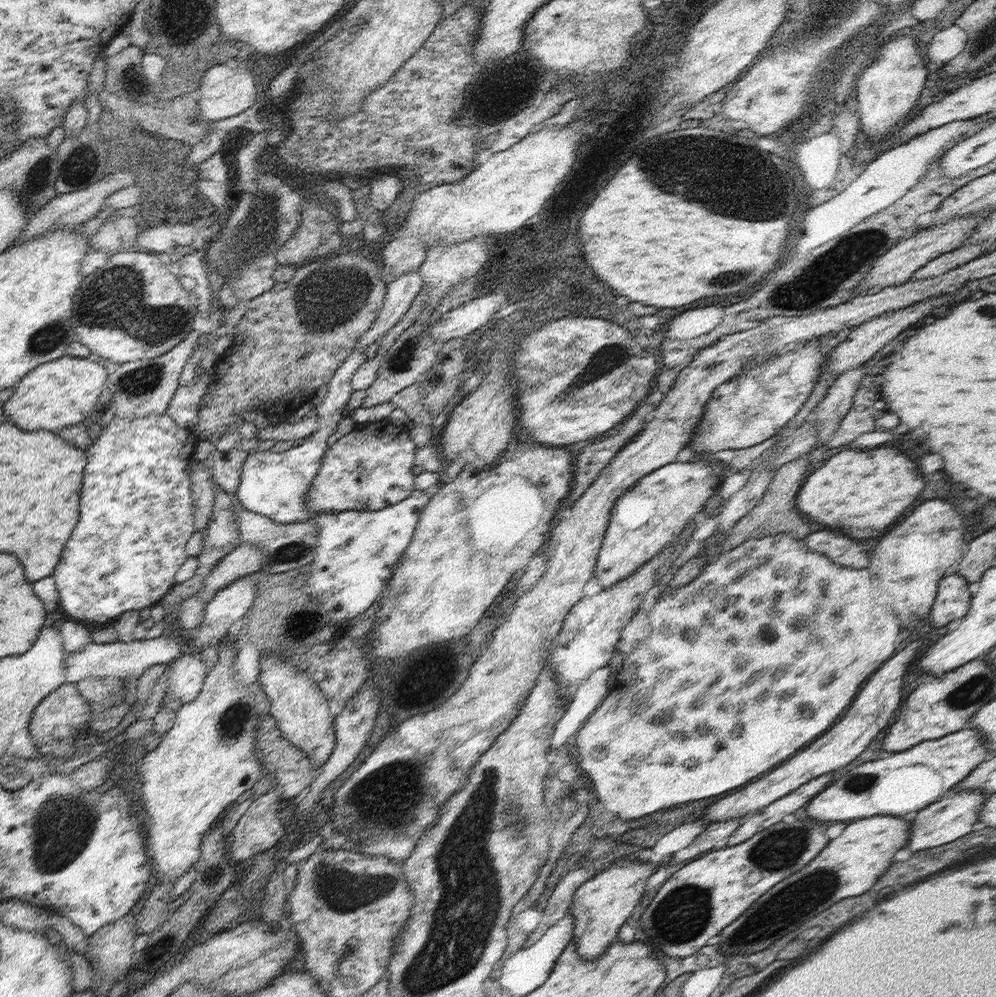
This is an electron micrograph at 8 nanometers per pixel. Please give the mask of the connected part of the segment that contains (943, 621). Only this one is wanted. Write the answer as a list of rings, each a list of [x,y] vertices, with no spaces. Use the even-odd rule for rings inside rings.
[[[960,573],[943,577],[939,582],[937,597],[926,622],[940,628],[961,619],[968,614],[972,595],[968,590],[969,582]]]

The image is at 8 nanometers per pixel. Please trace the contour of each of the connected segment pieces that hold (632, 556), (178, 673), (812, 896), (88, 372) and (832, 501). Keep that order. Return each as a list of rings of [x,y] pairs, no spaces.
[[[717,460],[672,462],[658,468],[654,473],[643,476],[628,492],[615,500],[611,510],[608,528],[606,529],[597,565],[593,576],[599,580],[604,589],[619,583],[639,569],[647,560],[654,558],[667,545],[673,543],[679,534],[691,523],[698,512],[703,511],[704,503],[720,486],[722,476],[726,475],[728,465]]]
[[[194,650],[181,655],[168,665],[169,701],[177,699],[180,704],[186,704],[194,700],[201,691],[204,679],[207,675],[207,666],[201,655]]]
[[[872,816],[872,818],[864,818],[864,820],[858,820],[858,822],[850,824],[850,826],[846,826],[842,836],[830,840],[830,844],[820,852],[820,856],[816,856],[816,860],[812,860],[812,862],[795,874],[791,874],[784,880],[781,880],[776,884],[776,887],[772,887],[768,892],[760,896],[753,905],[750,905],[750,908],[747,908],[746,912],[738,917],[738,920],[734,920],[732,924],[723,928],[719,933],[720,952],[723,952],[725,955],[738,956],[740,954],[760,952],[771,944],[782,940],[782,936],[786,936],[788,931],[795,931],[803,922],[833,906],[839,900],[850,898],[851,896],[860,896],[860,894],[868,892],[876,884],[876,880],[886,872],[886,868],[890,866],[890,858],[906,842],[908,842],[908,832],[904,836],[904,820],[900,820],[900,818]]]
[[[62,356],[40,364],[16,386],[14,396],[3,409],[12,422],[24,430],[46,429],[56,432],[64,426],[82,422],[96,406],[98,398],[106,388],[107,368],[102,362],[92,362],[87,358]]]
[[[894,448],[842,450],[832,456],[832,460],[826,460],[824,468],[818,468],[812,476],[808,476],[808,480],[805,479],[797,494],[797,508],[809,521],[842,530],[854,538],[874,538],[884,536],[898,522],[898,518],[904,516],[904,510],[914,504],[924,486],[926,482],[918,474],[916,462]]]

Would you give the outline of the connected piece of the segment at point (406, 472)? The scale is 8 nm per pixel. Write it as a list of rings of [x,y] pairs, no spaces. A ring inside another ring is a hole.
[[[382,419],[381,421],[374,421],[365,425],[359,426],[352,432],[346,434],[344,437],[338,439],[334,445],[326,449],[325,455],[323,456],[322,465],[320,465],[320,471],[318,476],[312,481],[310,490],[307,494],[307,507],[313,515],[318,513],[334,514],[344,511],[377,511],[381,508],[395,505],[401,500],[404,500],[411,492],[415,489],[415,476],[412,473],[412,468],[415,466],[415,452],[416,445],[410,436],[409,424],[403,424],[400,426],[394,425],[390,419]]]

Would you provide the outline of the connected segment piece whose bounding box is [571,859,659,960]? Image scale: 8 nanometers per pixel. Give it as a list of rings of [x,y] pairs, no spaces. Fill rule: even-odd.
[[[634,859],[610,866],[582,883],[574,893],[572,916],[575,931],[572,941],[577,944],[578,954],[586,960],[596,960],[606,952],[610,942],[618,936],[621,926],[630,918],[641,901],[645,886],[659,866]]]

